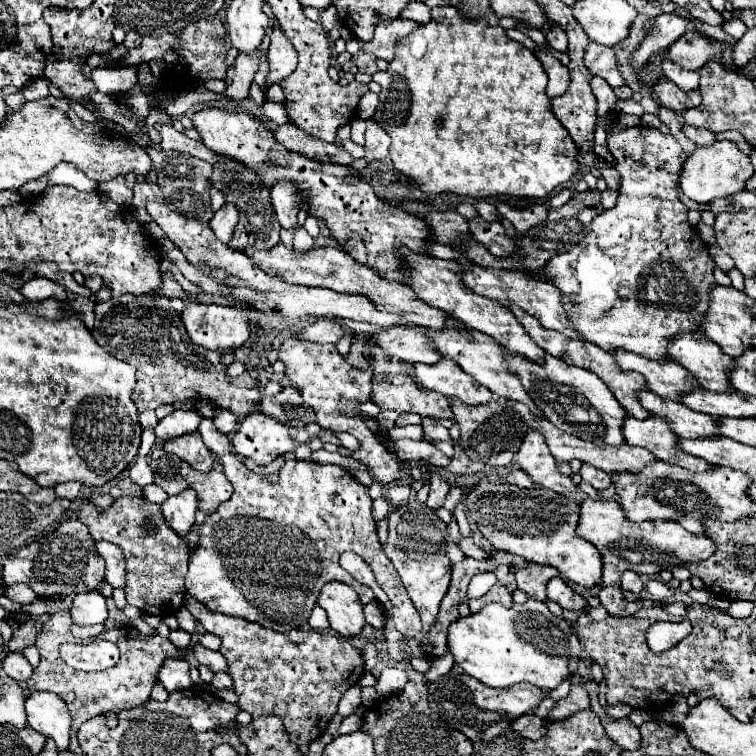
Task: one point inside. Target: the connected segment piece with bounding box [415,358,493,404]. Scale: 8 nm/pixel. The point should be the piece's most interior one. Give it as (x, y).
(445, 377)

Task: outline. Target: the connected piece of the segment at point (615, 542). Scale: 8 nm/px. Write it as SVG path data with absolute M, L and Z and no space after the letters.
M587 498L581 504L581 518L577 526L577 534L585 540L593 542L597 550L603 554L603 582L599 590L601 606L609 612L609 616L623 618L631 616L642 608L651 608L658 603L642 599L638 603L629 602L619 592L619 580L625 570L633 570L637 574L659 574L661 570L673 570L683 566L683 562L701 562L707 560L717 546L705 534L687 532L677 520L657 520L657 522L631 522L623 516L621 504L615 500L593 500Z

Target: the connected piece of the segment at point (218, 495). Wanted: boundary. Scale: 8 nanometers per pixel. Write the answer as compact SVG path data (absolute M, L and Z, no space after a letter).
M183 462L181 464L181 476L197 492L199 510L205 516L211 516L219 508L219 504L223 504L231 496L233 488L231 488L231 482L225 478L223 472L211 470L209 474L201 474Z

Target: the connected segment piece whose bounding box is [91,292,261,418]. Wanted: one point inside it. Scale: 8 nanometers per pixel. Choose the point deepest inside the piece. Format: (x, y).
(135, 329)

